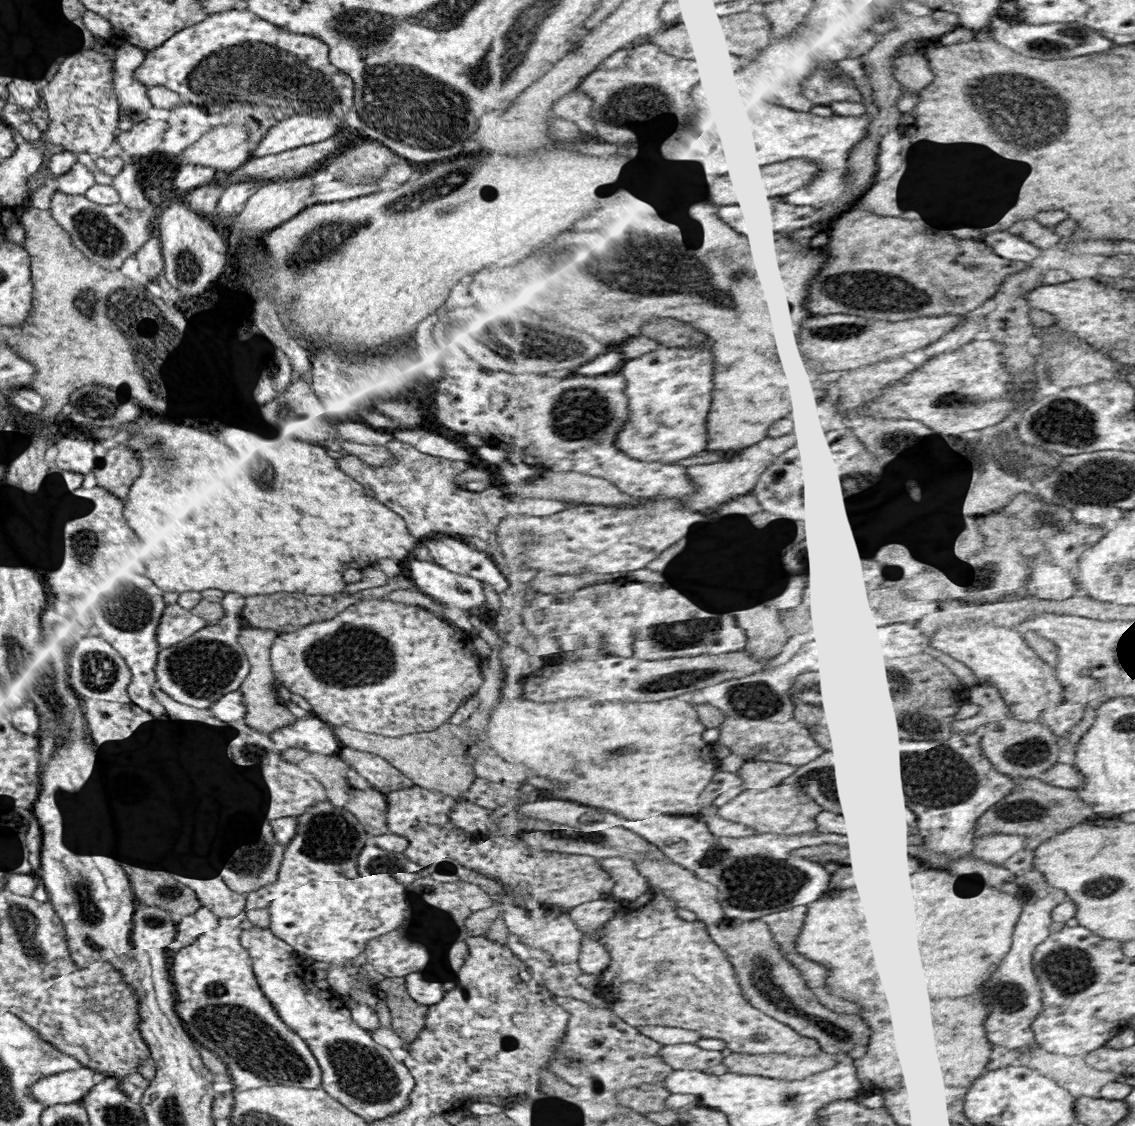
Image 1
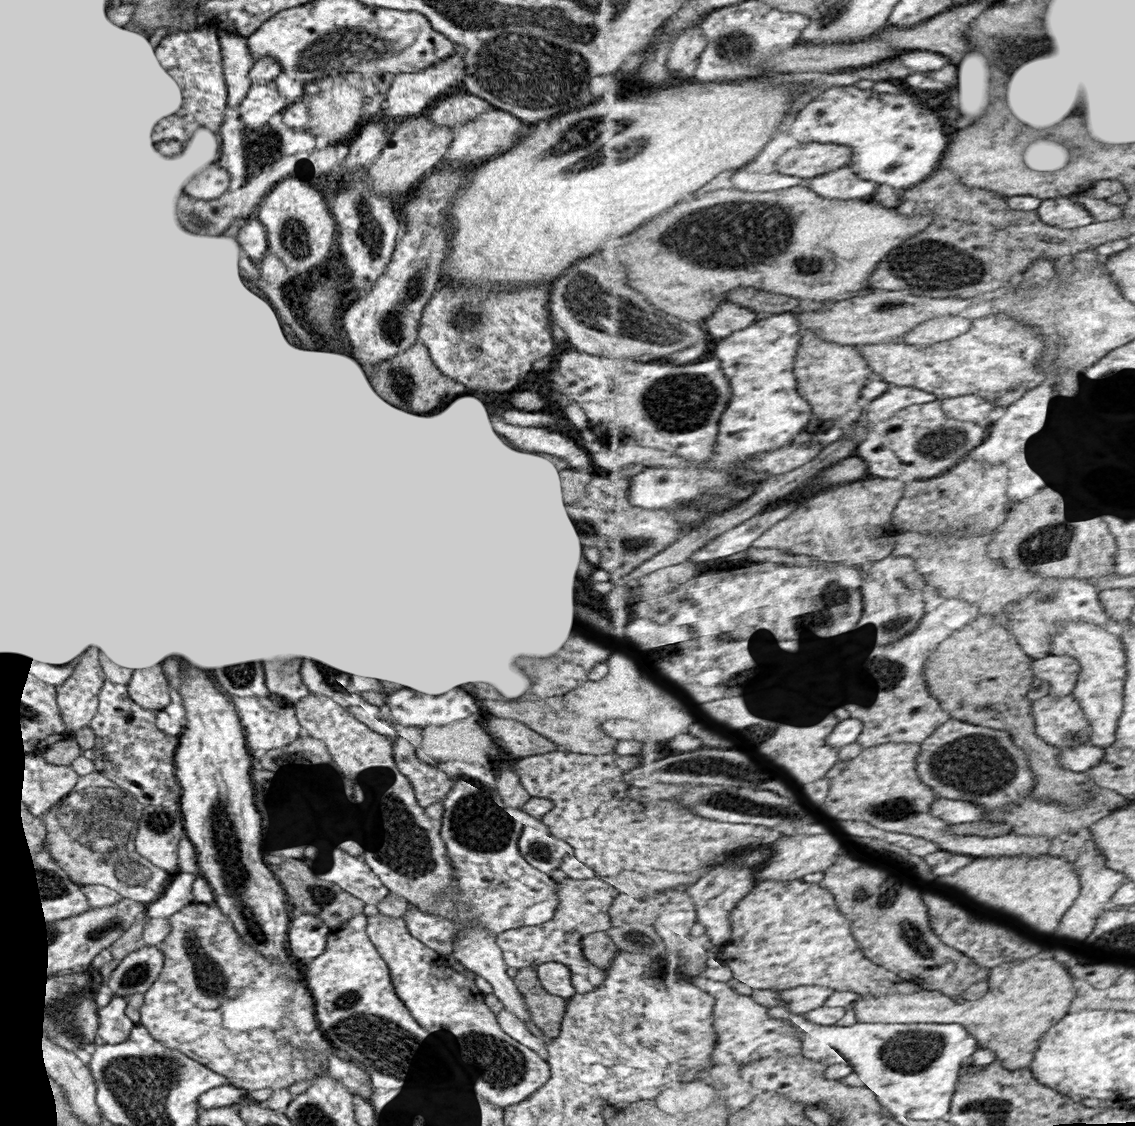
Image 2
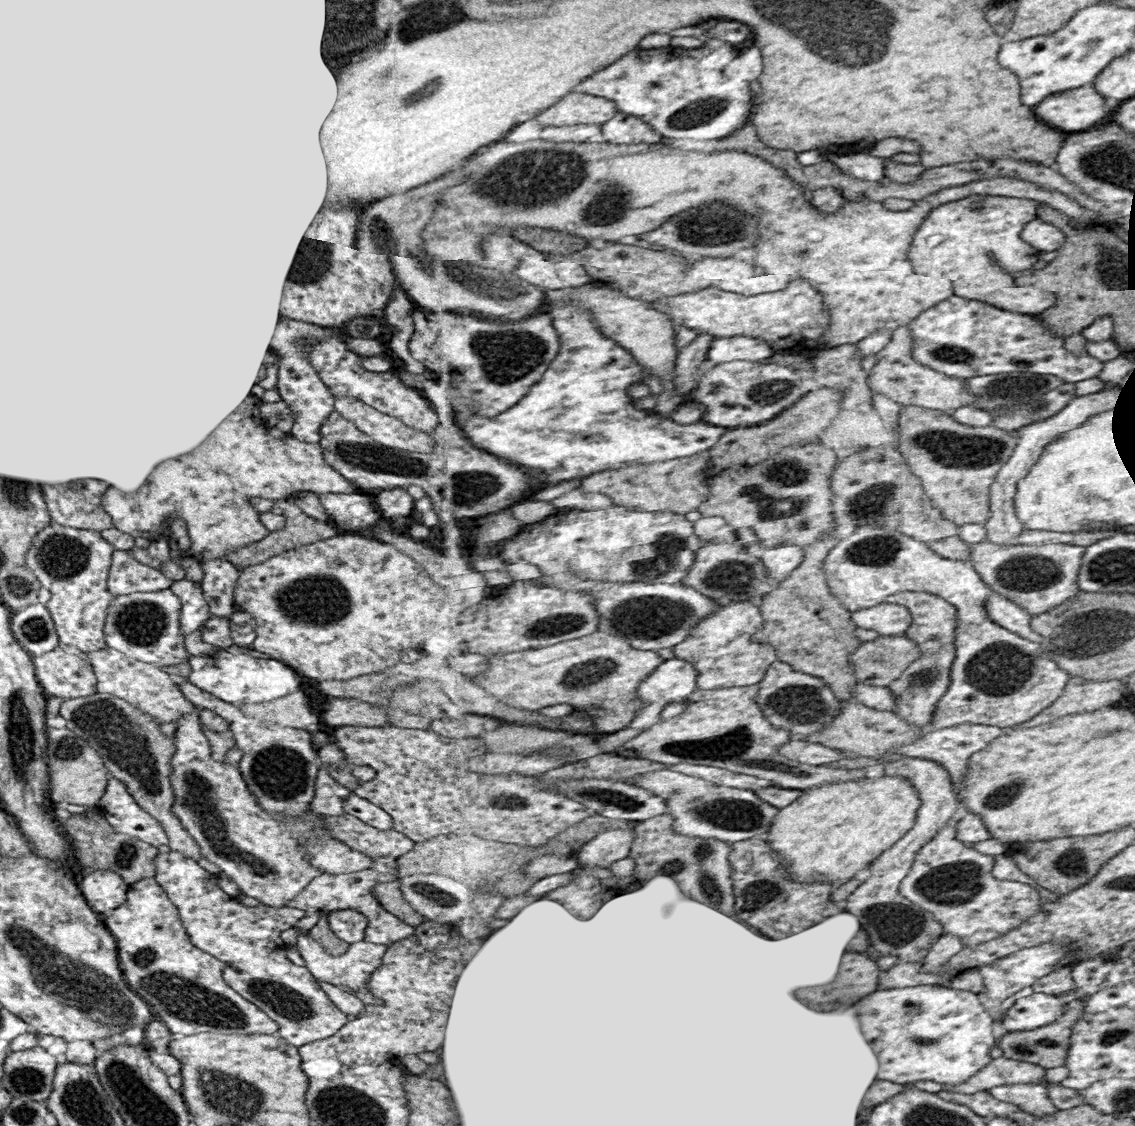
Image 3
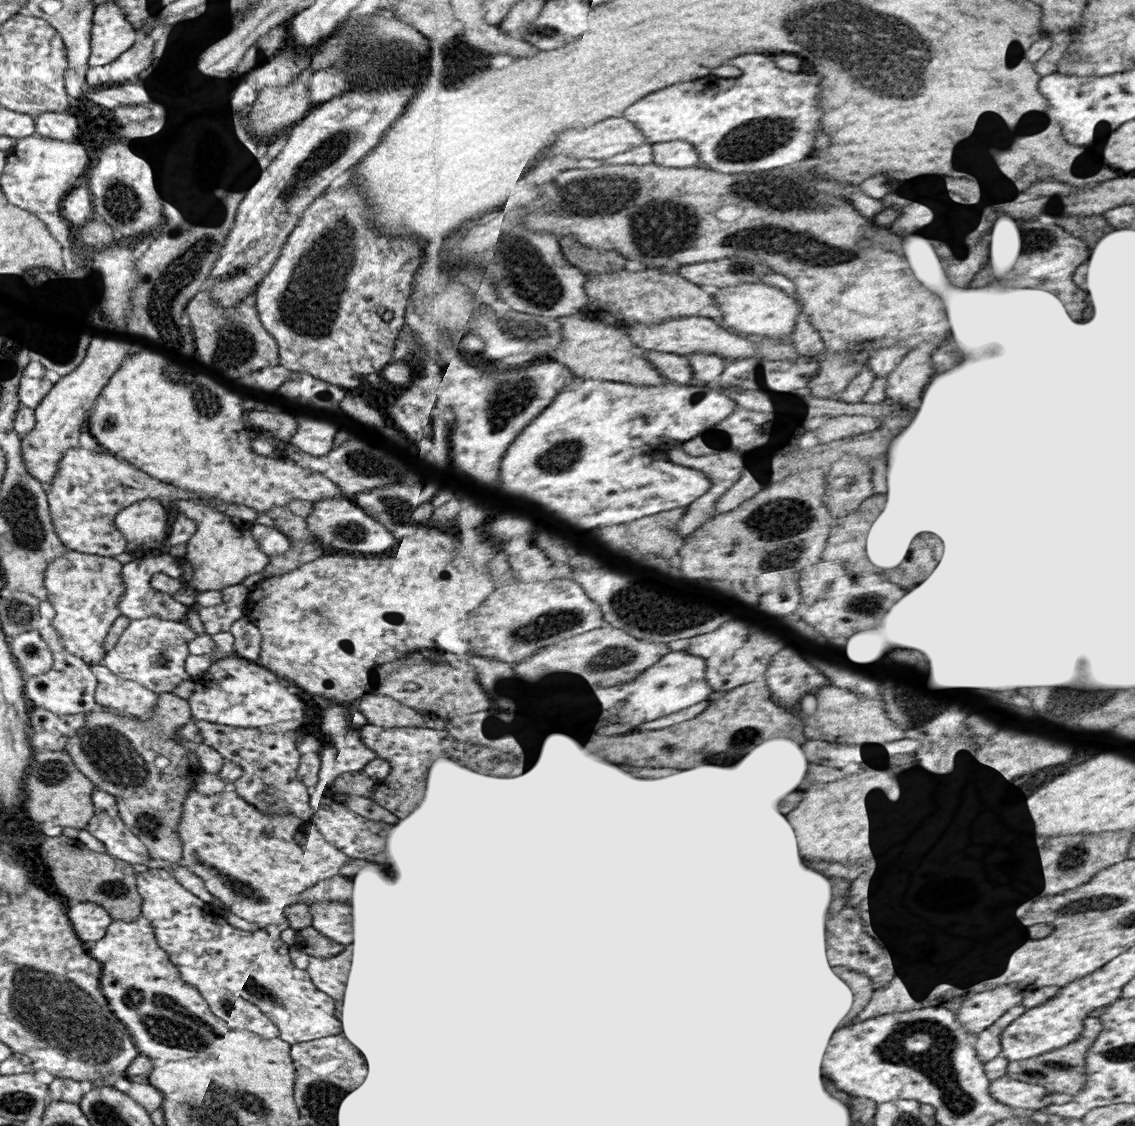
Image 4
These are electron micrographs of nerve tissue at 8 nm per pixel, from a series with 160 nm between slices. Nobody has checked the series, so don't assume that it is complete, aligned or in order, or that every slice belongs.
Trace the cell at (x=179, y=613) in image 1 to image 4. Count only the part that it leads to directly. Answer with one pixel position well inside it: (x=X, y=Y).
(x=139, y=601)

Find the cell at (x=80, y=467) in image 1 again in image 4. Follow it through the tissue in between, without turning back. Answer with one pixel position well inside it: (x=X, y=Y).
(x=33, y=388)

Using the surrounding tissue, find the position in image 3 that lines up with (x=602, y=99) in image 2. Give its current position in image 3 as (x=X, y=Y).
(x=388, y=53)

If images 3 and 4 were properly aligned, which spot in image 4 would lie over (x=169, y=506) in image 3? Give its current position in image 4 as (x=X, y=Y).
(x=170, y=524)

